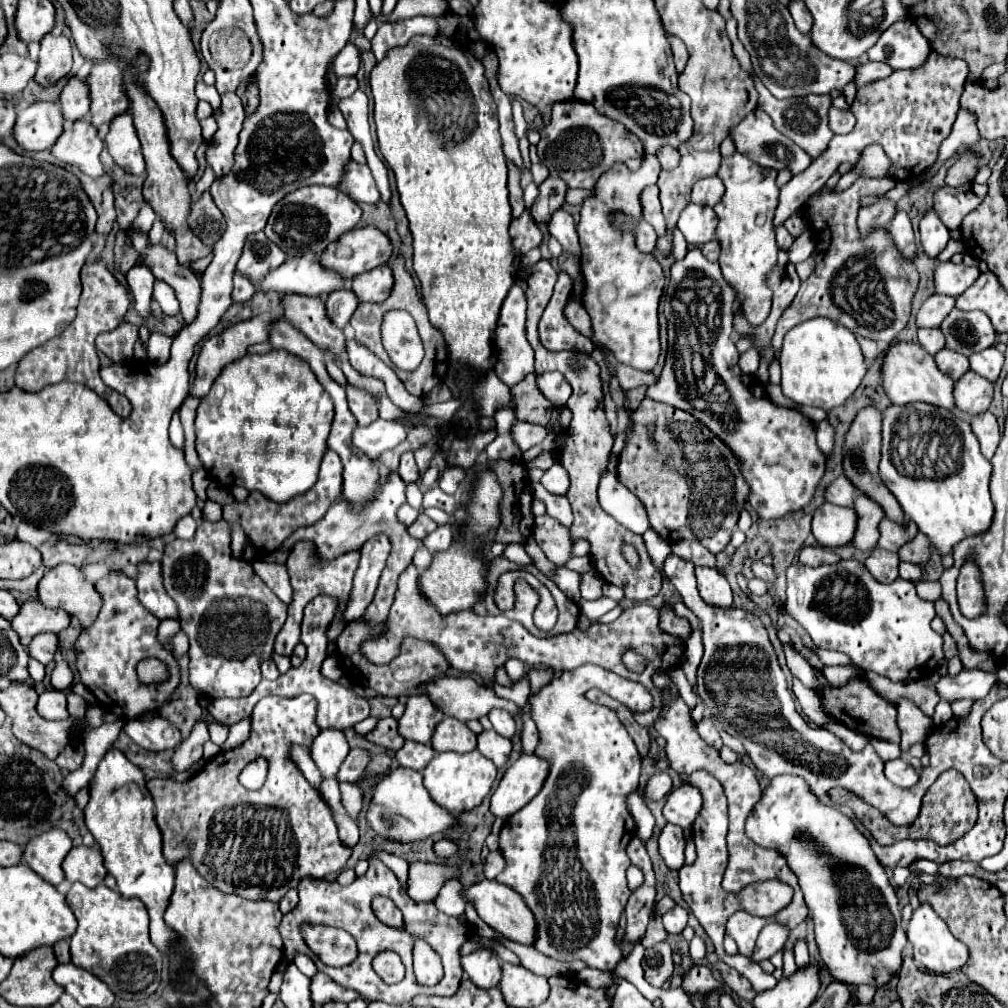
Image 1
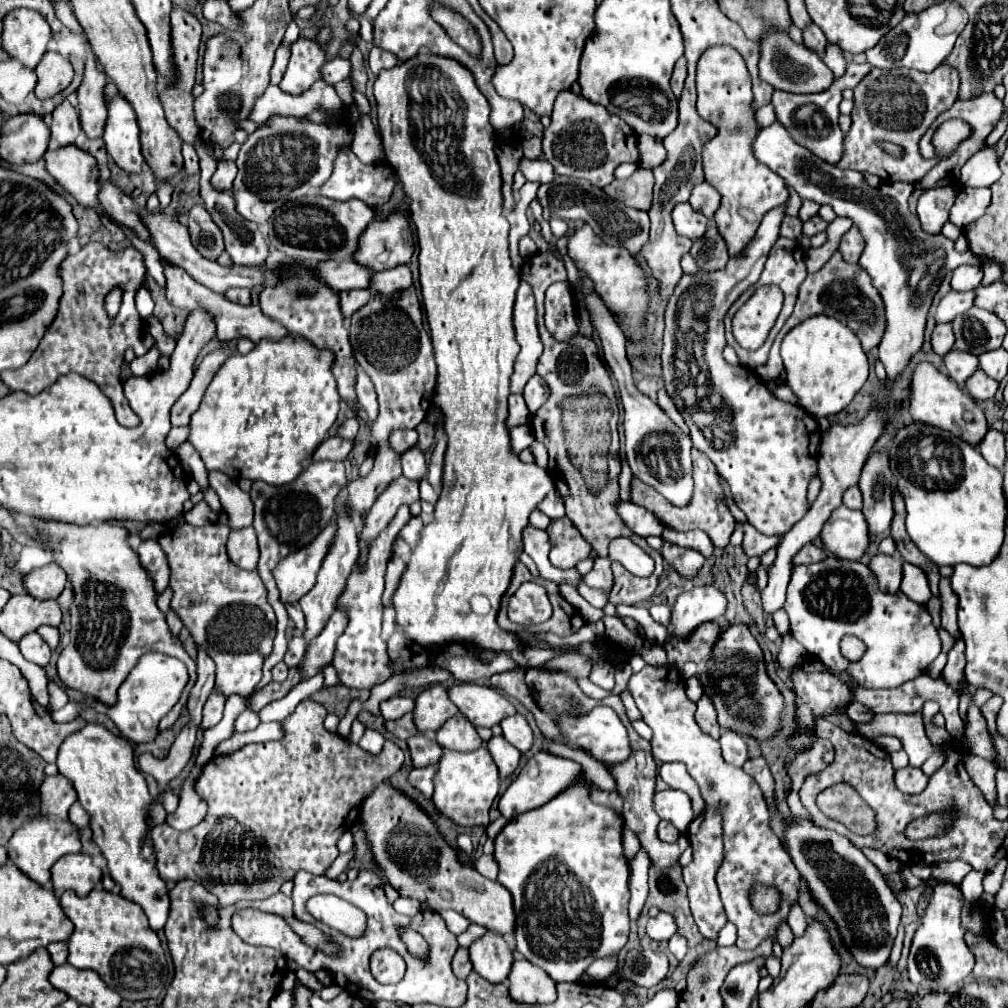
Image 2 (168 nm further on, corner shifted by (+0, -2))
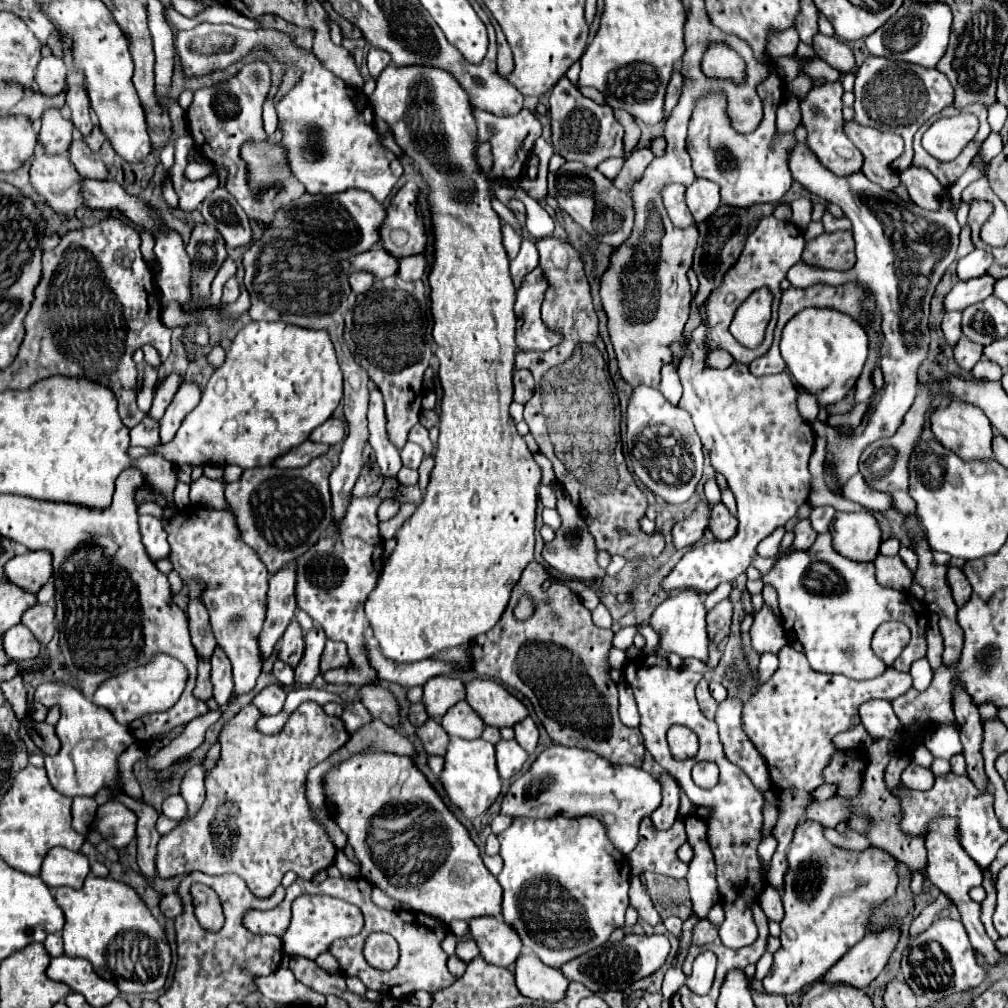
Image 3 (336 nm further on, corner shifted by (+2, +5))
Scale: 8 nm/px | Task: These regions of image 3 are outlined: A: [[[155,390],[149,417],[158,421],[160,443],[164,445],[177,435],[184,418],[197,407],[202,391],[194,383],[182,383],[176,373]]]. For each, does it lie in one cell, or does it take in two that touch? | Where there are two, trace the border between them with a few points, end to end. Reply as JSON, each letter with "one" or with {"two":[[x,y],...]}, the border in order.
{"A":{"two":[[181,382],[169,402],[158,421]]}}

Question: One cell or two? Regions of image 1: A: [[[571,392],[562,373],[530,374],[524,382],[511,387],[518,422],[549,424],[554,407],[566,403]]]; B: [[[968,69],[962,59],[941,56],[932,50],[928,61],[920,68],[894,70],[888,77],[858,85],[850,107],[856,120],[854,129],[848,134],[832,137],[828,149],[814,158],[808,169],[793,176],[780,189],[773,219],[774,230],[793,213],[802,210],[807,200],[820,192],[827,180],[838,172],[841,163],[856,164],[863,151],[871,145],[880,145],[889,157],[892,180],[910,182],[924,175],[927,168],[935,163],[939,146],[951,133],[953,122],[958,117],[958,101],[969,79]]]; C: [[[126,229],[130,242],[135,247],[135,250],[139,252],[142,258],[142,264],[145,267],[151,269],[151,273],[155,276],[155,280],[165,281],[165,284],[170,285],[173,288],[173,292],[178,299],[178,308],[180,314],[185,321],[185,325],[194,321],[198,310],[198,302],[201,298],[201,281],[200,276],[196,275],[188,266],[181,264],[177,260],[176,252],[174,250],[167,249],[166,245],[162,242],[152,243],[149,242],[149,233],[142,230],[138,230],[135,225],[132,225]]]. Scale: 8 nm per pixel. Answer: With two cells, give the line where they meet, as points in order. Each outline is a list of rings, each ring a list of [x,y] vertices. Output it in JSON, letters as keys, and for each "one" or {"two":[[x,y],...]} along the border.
{"A":{"two":[[536,374],[536,387],[554,406]]},"B":"one","C":"one"}

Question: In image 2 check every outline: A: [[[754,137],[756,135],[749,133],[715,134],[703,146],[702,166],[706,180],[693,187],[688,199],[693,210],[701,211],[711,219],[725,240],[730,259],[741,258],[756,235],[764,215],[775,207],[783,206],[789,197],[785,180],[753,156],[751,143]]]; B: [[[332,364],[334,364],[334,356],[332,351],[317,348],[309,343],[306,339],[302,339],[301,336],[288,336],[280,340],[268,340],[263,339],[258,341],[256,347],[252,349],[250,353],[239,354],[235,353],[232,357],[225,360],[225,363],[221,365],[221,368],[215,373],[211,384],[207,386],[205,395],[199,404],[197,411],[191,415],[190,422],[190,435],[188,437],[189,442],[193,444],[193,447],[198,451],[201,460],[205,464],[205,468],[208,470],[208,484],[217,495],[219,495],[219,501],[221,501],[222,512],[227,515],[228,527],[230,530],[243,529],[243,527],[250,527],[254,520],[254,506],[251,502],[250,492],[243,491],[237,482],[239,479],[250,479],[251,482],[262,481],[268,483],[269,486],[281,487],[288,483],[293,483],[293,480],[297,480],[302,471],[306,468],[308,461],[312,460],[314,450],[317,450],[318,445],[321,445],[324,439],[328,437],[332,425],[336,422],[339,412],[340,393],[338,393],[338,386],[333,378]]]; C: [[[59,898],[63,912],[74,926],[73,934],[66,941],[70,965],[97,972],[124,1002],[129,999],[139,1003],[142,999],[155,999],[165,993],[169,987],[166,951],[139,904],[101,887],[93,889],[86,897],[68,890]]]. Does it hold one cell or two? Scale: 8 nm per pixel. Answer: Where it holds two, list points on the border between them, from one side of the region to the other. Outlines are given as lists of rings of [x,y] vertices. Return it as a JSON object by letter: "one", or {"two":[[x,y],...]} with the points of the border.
{"A":{"two":[[705,180],[720,196],[718,206],[712,218]]},"B":{"two":[[208,472],[212,469],[218,470],[236,482]]},"C":"one"}

